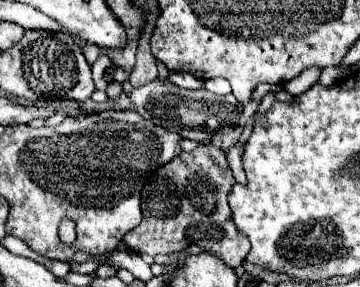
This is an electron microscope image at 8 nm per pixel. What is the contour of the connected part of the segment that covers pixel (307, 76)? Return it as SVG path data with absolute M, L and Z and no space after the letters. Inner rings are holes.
M310 67L305 69L298 77L284 85L284 90L292 95L300 95L311 88L320 78L321 69Z

